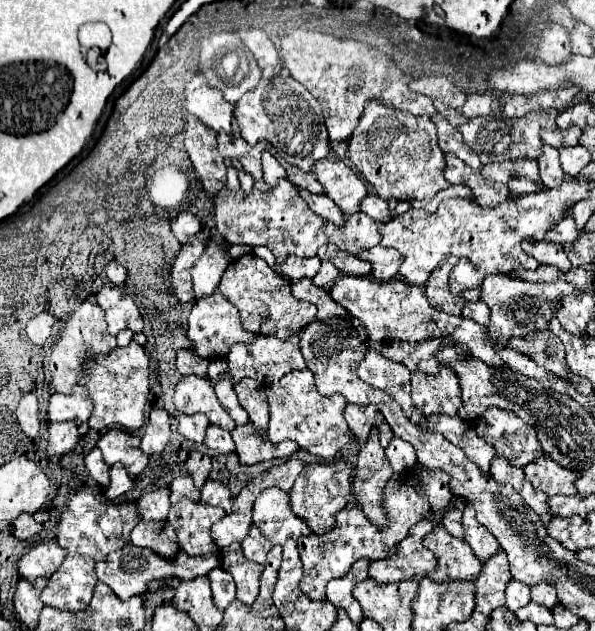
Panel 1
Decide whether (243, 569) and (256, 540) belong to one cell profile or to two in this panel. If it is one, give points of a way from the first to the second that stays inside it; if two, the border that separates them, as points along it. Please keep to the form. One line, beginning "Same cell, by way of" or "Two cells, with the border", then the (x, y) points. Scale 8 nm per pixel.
Two cells, with the border (241, 543), (242, 551), (244, 552), (245, 558), (247, 560), (252, 560), (253, 562), (257, 562), (257, 564), (264, 565)

